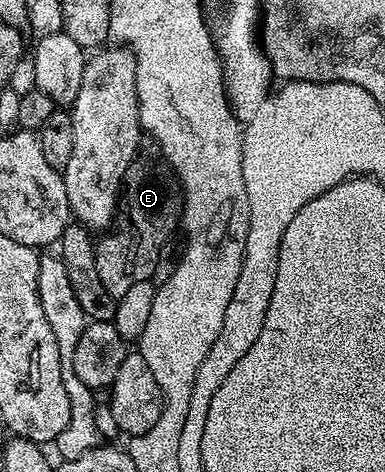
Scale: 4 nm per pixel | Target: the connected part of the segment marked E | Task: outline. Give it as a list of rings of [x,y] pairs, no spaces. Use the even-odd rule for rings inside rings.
[[[137,160],[131,162],[128,170],[124,174],[122,193],[119,196],[119,205],[115,215],[114,225],[103,235],[104,239],[95,243],[96,247],[96,267],[98,268],[98,280],[102,280],[102,288],[106,288],[106,292],[110,292],[110,296],[119,300],[125,296],[134,284],[141,283],[153,277],[152,273],[156,270],[156,265],[160,262],[160,253],[164,250],[164,245],[172,238],[172,233],[177,233],[178,227],[182,222],[182,211],[184,209],[184,191],[180,189],[180,179],[176,177],[175,170],[171,166],[165,164],[163,161],[157,160],[153,162],[144,162]]]

